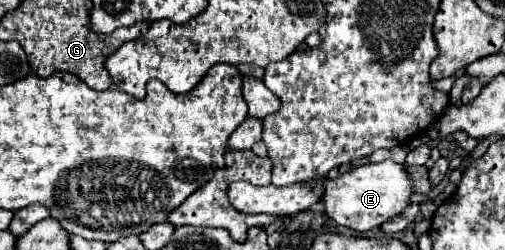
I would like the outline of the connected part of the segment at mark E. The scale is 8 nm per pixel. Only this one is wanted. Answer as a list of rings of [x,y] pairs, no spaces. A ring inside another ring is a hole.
[[[382,161],[382,163],[368,163],[362,167],[356,167],[338,179],[312,179],[306,183],[322,183],[324,193],[322,193],[322,203],[324,203],[324,213],[336,221],[338,225],[350,227],[358,233],[370,231],[374,227],[380,227],[384,221],[400,215],[408,205],[410,205],[410,195],[412,195],[412,181],[404,165],[398,165],[394,161]]]

